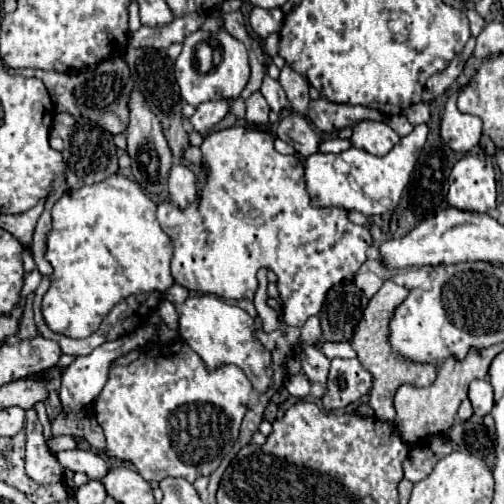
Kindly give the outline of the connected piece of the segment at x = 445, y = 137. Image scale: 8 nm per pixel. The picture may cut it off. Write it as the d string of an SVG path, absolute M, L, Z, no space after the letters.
M463 89L448 98L440 124L440 140L454 152L468 152L478 144L482 134L482 120L470 114L462 114L457 108L456 101Z

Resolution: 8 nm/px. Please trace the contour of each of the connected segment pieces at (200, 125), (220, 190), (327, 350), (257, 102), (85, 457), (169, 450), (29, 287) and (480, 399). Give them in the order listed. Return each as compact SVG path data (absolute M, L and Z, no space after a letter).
M214 100L214 102L206 102L206 104L200 104L194 112L194 116L190 118L190 124L192 124L192 130L200 132L202 136L212 128L216 126L228 112L228 102L226 100Z
M230 126L224 130L218 130L214 134L208 134L202 142L202 156L208 168L208 182L202 190L202 196L196 204L190 204L186 210L176 208L172 202L164 202L158 204L158 222L162 226L162 230L172 238L174 242L174 258L172 258L172 276L174 282L186 290L194 290L194 292L202 292L202 294L214 294L226 300L240 300L240 298L254 298L254 292L258 288L258 280L256 280L256 272L258 268L268 268L278 276L278 290L280 290L280 298L284 304L284 322L288 326L302 326L310 316L318 314L322 308L322 302L326 298L326 292L330 290L330 286L334 286L334 282L344 282L346 278L352 278L358 268L366 262L366 252L372 244L370 232L366 226L356 226L348 220L346 210L334 210L334 208L326 208L326 210L318 210L310 206L310 198L306 198L306 186L302 186L302 164L296 156L284 156L280 152L274 150L274 138L264 132L264 130L254 130L254 128L246 128L246 126Z
M318 342L318 348L328 358L354 358L354 350L348 342Z
M254 92L250 98L246 98L246 120L250 124L266 124L268 114L270 114L270 106L260 92Z
M92 450L58 452L58 462L62 468L68 468L72 472L84 472L92 480L102 480L110 470L106 460Z
M176 342L172 346L176 346L176 350L170 356L154 356L150 354L150 350L144 350L140 358L134 360L130 366L112 366L104 390L94 400L96 420L106 434L106 454L110 458L132 462L140 476L148 482L160 482L168 476L194 482L198 476L212 474L238 440L238 428L246 414L228 412L228 406L242 410L250 400L248 394L240 394L242 388L250 390L250 382L242 374L242 370L234 368L228 372L228 364L222 364L216 370L208 370L202 358L188 344Z
M34 268L34 270L26 276L26 284L24 284L24 288L22 288L22 298L20 298L20 304L24 304L24 302L26 302L26 296L38 288L40 280L42 280L42 274Z
M474 380L470 384L468 398L472 402L472 408L474 408L476 416L490 414L492 406L494 406L494 392L492 392L492 386L490 386L488 380Z

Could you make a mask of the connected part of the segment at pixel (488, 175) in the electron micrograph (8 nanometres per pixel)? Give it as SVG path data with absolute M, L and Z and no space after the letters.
M466 156L458 160L450 172L448 204L458 210L484 214L496 208L496 176L490 160Z

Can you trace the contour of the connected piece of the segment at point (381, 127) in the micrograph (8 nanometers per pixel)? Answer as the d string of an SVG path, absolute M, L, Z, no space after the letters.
M372 120L358 122L350 138L354 148L366 150L374 156L388 154L398 140L400 136L386 122L372 122Z

